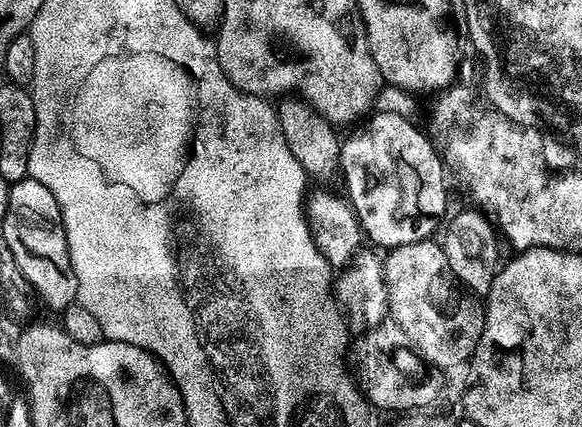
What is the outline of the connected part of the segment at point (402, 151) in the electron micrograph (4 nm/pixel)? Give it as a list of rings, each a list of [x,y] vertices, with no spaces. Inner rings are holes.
[[[398,110],[375,111],[365,123],[358,127],[353,129],[355,132],[347,140],[345,137],[341,141],[336,159],[340,165],[340,176],[346,179],[347,194],[345,195],[348,197],[350,207],[354,209],[354,215],[358,218],[358,224],[363,230],[365,239],[369,243],[371,240],[371,245],[379,244],[384,248],[382,250],[391,250],[401,244],[433,237],[435,235],[433,233],[434,216],[447,215],[446,172],[442,169],[443,157],[440,152],[438,157],[438,152],[434,149],[435,141],[433,139],[430,141],[406,117],[406,114]]]

